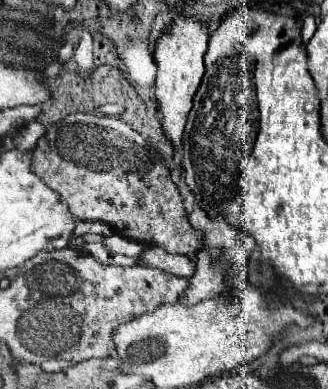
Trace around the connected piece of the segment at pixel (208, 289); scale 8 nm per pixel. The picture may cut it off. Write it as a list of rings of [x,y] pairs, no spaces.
[[[208,250],[208,252],[198,252],[196,254],[196,272],[188,278],[188,288],[180,294],[178,304],[184,306],[194,306],[204,300],[218,298],[226,288],[224,288],[224,266],[212,266],[210,256],[216,256],[218,250]]]

